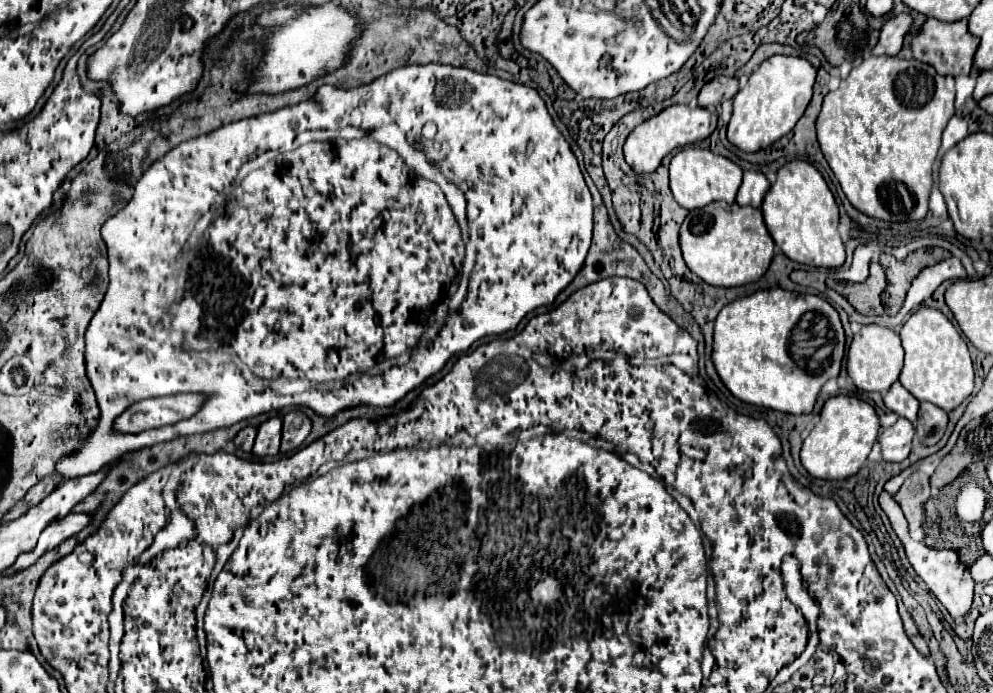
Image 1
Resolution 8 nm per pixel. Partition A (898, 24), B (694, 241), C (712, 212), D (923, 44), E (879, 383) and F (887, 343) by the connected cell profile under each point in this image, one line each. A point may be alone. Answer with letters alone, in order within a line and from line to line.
A
B C
D
E F

